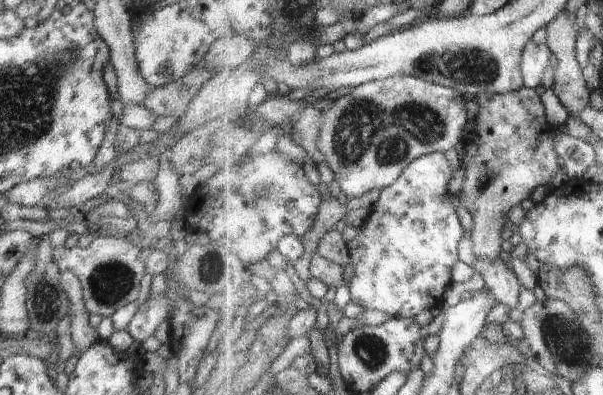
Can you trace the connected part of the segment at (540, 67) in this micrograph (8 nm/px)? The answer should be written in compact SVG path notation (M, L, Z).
M530 41L527 44L523 52L522 72L528 88L536 89L543 85L553 55L548 43L538 45L538 43Z

